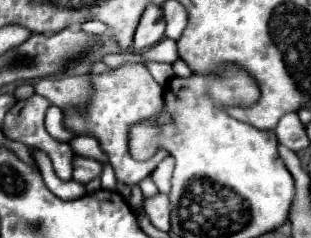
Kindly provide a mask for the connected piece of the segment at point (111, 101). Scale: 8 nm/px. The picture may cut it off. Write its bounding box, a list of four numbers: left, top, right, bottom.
[76,65,168,185]

